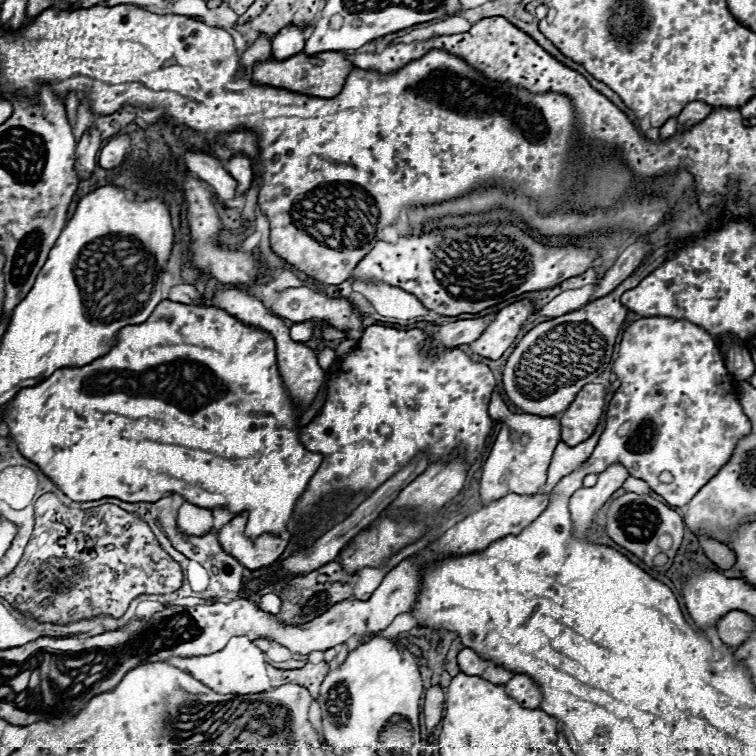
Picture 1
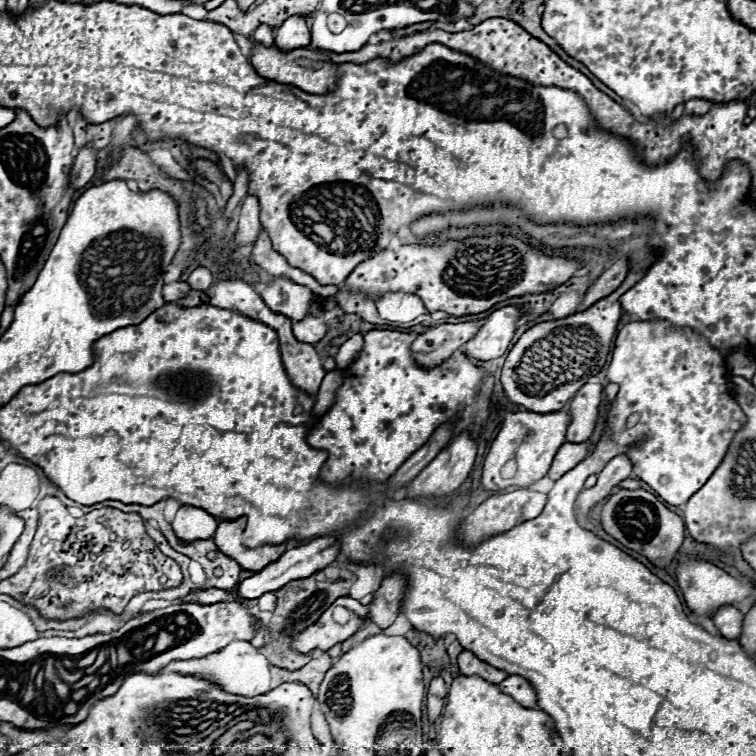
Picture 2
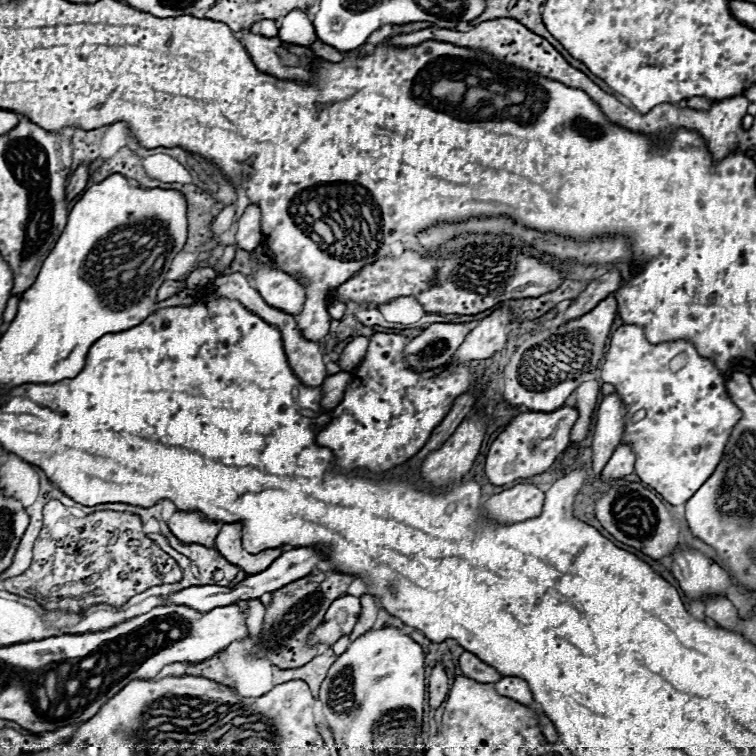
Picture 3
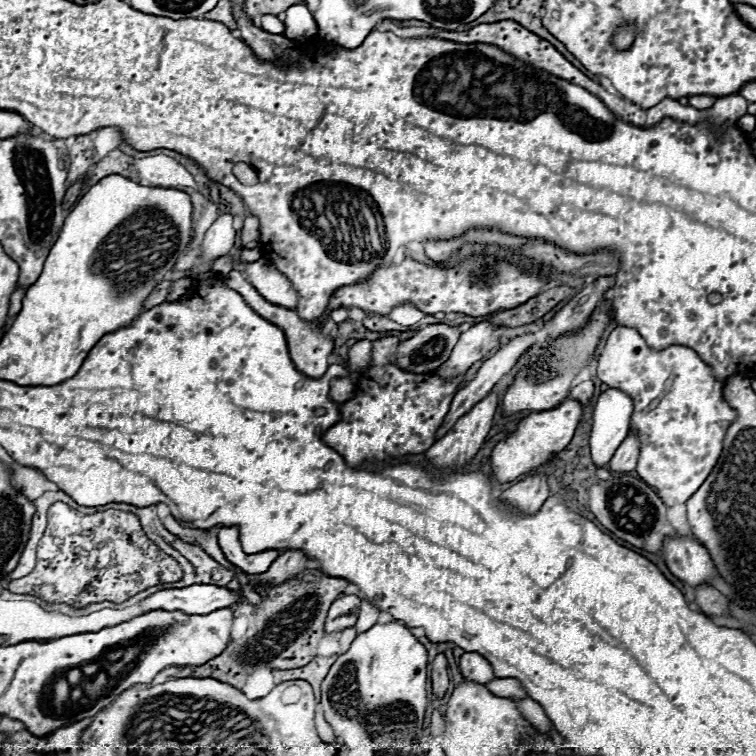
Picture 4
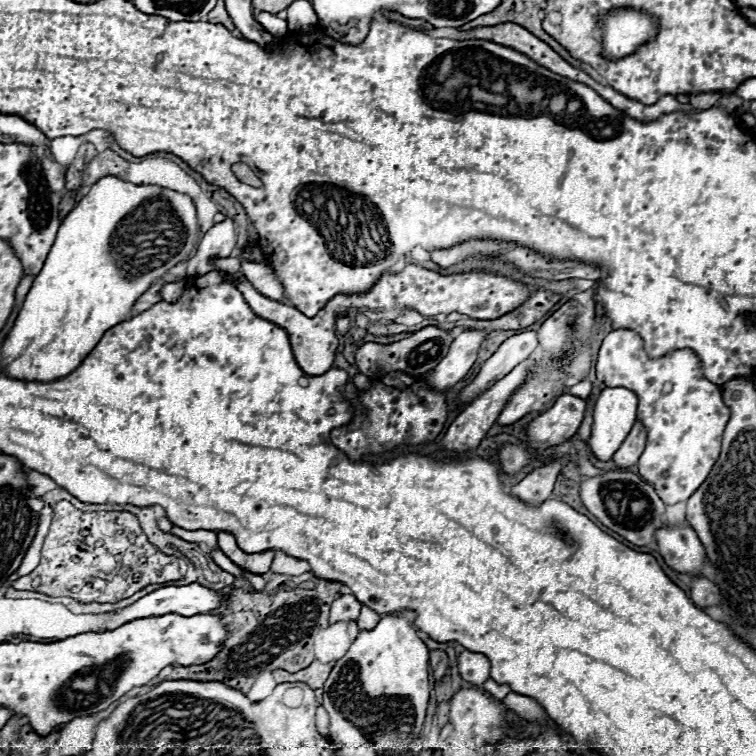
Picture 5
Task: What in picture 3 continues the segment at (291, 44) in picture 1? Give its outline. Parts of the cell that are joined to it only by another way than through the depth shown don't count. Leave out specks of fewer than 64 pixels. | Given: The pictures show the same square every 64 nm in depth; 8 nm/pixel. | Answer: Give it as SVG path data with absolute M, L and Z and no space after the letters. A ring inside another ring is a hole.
M294 8L292 12L288 12L282 20L278 36L280 36L280 40L290 42L290 44L310 46L316 40L316 32L308 18L308 12L300 10L300 8Z

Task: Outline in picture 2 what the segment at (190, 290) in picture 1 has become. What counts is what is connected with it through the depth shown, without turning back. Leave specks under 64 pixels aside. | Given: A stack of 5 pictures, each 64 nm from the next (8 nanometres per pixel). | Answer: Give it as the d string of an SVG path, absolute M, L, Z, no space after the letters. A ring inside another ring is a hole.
M172 282L162 288L162 298L166 302L174 302L178 298L184 298L188 292L190 292L190 286L186 282Z

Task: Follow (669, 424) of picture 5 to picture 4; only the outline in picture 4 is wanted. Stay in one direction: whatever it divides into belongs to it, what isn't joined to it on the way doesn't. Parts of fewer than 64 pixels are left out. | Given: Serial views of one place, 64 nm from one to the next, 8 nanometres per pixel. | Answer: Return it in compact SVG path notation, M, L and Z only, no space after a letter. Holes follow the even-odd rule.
M626 326L614 328L606 338L606 344L598 358L598 378L610 388L628 392L634 400L630 432L640 436L640 458L636 466L640 478L656 490L666 506L684 504L716 466L716 460L722 452L724 432L736 418L736 410L730 408L722 398L722 382L712 378L710 366L704 364L692 348L670 346L662 352L654 352L646 346L644 338L634 328Z

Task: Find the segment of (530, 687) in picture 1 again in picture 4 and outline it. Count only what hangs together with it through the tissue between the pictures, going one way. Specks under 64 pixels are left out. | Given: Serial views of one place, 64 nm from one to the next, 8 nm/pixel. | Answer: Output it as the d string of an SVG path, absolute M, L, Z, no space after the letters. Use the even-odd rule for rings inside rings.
M494 678L494 680L490 680L490 682L486 684L486 688L488 688L492 694L500 696L500 698L512 698L512 696L516 696L516 698L526 698L526 696L528 696L528 694L520 688L520 684L518 684L516 680L512 680L512 678Z

